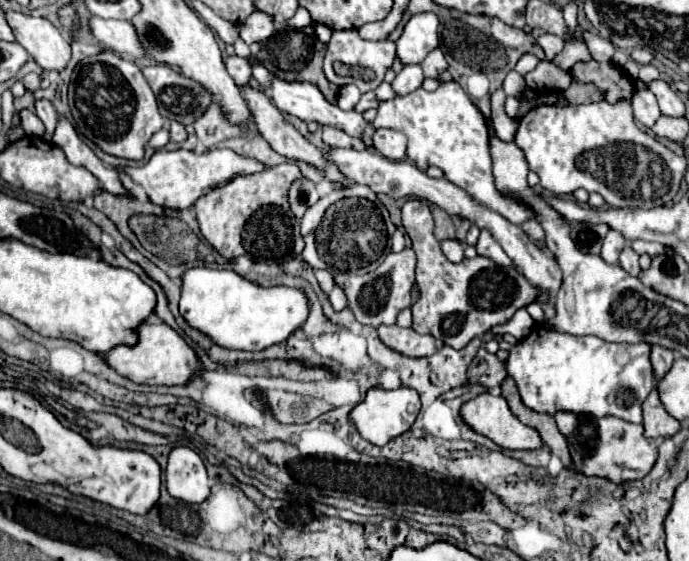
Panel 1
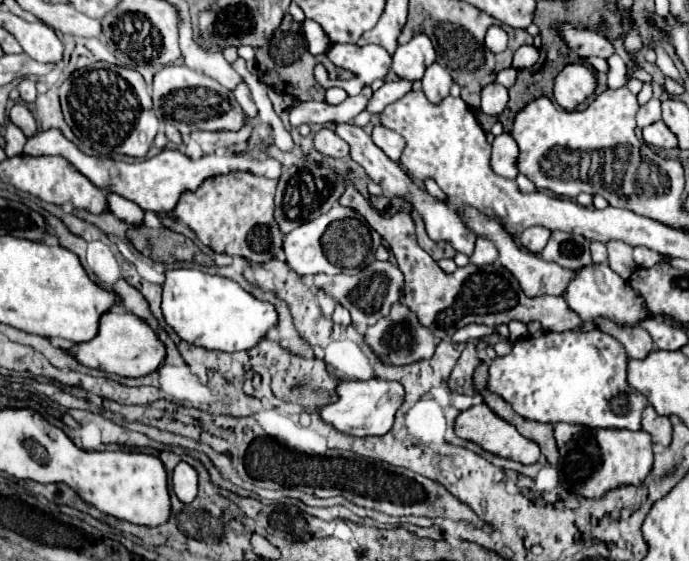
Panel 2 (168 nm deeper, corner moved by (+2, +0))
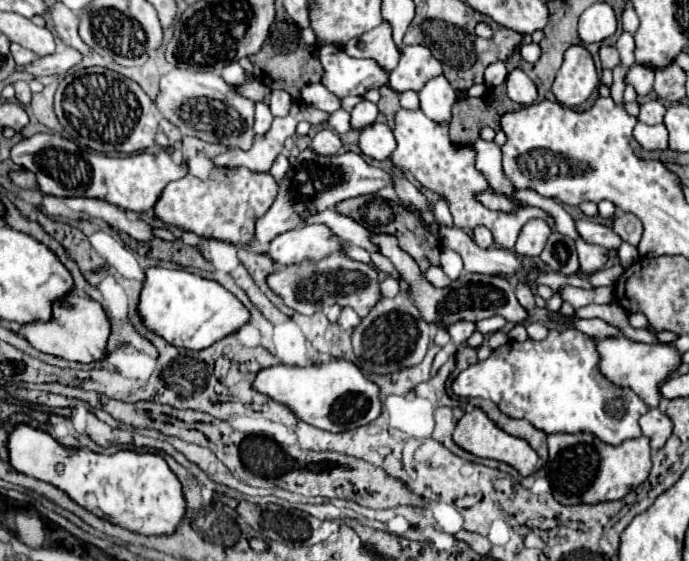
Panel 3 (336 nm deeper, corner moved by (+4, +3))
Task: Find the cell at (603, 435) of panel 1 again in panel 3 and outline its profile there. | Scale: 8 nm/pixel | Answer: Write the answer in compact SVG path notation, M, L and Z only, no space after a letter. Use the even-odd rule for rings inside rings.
M587 432L551 434L547 438L547 444L549 444L547 478L551 482L555 500L563 506L621 500L633 488L643 484L651 470L649 438L645 436L637 440L625 440L619 446L611 446Z

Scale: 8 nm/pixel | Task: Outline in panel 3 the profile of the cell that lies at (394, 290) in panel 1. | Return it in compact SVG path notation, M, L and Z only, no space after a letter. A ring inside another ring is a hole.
M335 252L329 254L323 260L311 262L299 262L299 264L289 264L281 270L275 270L273 274L267 276L269 288L283 298L283 302L301 312L307 314L307 304L313 306L351 306L361 318L367 316L367 312L379 302L379 272L371 264L357 264L355 260L349 260L345 254Z

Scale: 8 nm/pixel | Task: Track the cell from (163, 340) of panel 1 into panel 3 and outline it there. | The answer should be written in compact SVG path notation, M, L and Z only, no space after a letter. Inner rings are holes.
M69 292L61 300L53 302L53 314L47 322L43 320L33 320L27 324L21 324L15 328L15 332L25 338L33 348L45 354L53 354L65 360L75 360L75 362L93 362L101 360L105 356L105 342L109 338L109 320L101 308L99 302L85 294L73 294Z

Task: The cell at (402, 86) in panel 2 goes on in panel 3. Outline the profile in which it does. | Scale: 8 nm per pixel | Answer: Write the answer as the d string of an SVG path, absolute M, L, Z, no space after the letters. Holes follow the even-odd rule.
M363 100L361 104L357 104L351 112L351 128L353 130L363 130L367 126L371 126L379 116L377 104L371 104L367 100Z

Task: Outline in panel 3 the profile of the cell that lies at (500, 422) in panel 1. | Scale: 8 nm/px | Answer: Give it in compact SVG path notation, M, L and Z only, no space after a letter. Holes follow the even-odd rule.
M473 408L473 412L467 412L459 422L457 422L457 428L453 432L453 440L459 448L467 450L469 454L473 456L479 456L479 458L493 458L493 460L499 460L499 462L505 462L509 466L513 466L521 476L529 476L537 470L537 452L533 452L533 448L521 440L521 438L515 438L515 436L509 436L507 432L503 432L501 428L497 428L487 416L485 412L481 412L481 408Z

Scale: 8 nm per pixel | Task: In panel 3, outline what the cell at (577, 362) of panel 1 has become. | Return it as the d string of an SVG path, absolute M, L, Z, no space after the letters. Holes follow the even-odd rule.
M575 328L567 330L549 330L545 340L525 340L525 342L515 342L509 340L507 344L495 348L491 356L483 362L477 362L463 370L451 384L453 394L463 396L463 398L485 398L497 404L497 408L507 414L509 418L525 418L531 422L537 430L545 434L577 434L577 432L591 432L595 434L601 442L607 444L621 444L631 438L641 436L641 428L637 420L649 410L649 406L629 388L619 388L613 382L605 380L597 368L597 350L595 350L595 340L591 336L585 336L583 332Z

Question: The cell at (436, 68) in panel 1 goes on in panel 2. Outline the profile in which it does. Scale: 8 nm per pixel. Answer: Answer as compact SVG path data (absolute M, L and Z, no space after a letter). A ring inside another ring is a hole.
M431 63L425 69L425 75L423 75L421 83L423 83L423 91L425 91L427 99L431 103L439 103L439 99L449 95L449 87L451 87L453 79L439 63Z

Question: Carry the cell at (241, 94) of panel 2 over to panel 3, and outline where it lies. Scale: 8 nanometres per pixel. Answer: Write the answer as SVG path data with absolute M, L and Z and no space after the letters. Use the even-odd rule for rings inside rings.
M257 102L257 108L255 108L255 134L265 136L271 128L271 122L273 122L273 116L269 112L269 106L263 104L263 102Z

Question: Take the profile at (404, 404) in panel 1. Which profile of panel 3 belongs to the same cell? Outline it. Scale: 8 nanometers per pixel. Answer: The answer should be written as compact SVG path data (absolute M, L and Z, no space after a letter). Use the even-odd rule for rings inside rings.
M343 358L311 366L269 366L255 376L253 388L287 406L299 420L327 432L343 432L365 426L381 414L379 388L367 380L353 362Z

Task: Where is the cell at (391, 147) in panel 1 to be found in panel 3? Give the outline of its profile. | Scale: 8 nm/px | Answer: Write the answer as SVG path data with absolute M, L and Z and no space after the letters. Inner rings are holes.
M375 122L369 128L365 128L359 138L361 152L373 160L387 160L395 146L397 142L393 138L393 132L383 122Z

